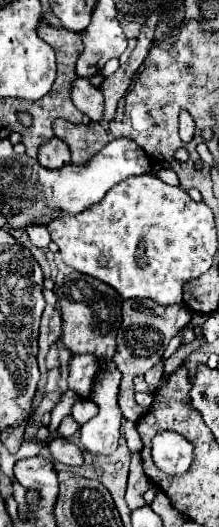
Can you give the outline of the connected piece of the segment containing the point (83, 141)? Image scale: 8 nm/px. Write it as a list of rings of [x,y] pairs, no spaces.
[[[57,119],[53,123],[53,131],[55,137],[65,141],[69,145],[71,151],[71,163],[85,163],[89,161],[93,155],[99,153],[101,147],[105,147],[111,137],[109,133],[101,127],[101,123],[81,123],[81,125],[73,125],[65,119]]]

